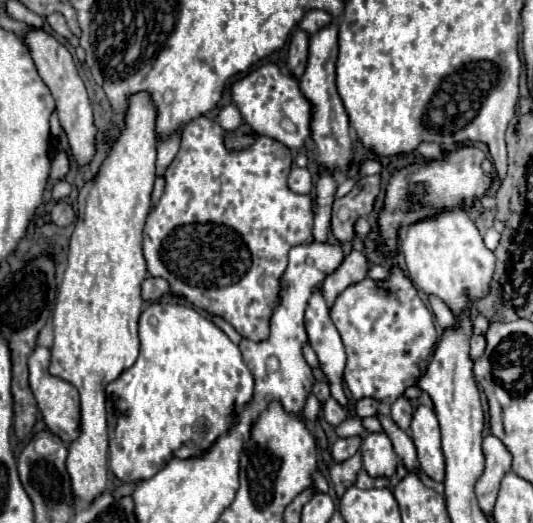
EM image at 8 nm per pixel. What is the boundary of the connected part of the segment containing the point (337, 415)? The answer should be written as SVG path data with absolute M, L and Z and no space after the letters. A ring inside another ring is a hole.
M327 398L327 402L323 404L323 418L325 418L329 424L337 426L337 424L341 424L341 422L347 418L347 412L337 404L337 400Z

